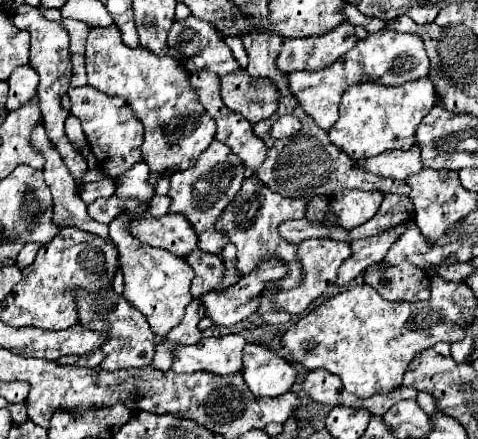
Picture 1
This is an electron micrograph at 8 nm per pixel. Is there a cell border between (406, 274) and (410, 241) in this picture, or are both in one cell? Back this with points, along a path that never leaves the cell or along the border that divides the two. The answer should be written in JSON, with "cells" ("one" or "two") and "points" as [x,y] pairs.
{"cells":"two","points":[[381,263],[384,264],[386,267],[397,267],[398,265],[403,264],[404,261],[407,261],[409,264],[415,265],[417,268],[426,270]]}

